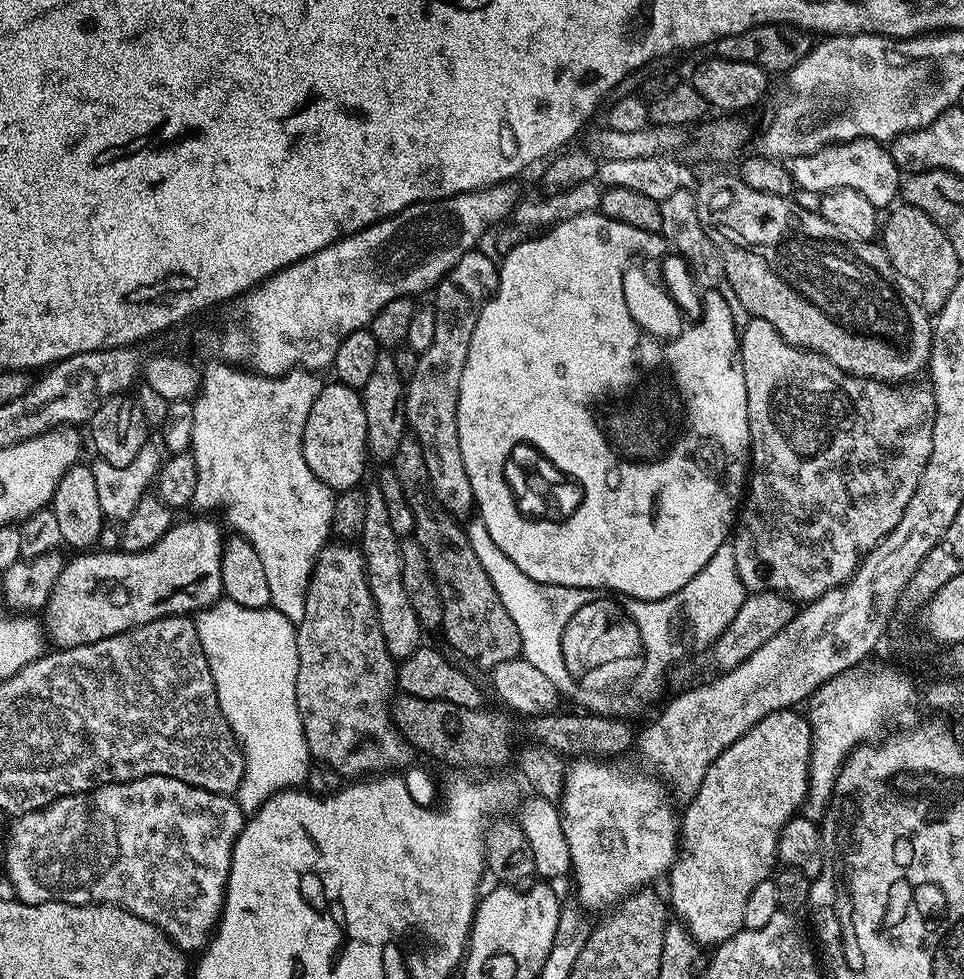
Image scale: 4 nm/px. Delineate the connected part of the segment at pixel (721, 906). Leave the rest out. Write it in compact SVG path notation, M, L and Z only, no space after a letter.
M783 708L780 712L766 714L762 722L722 750L710 770L706 770L696 793L687 801L688 809L682 812L678 824L682 847L667 877L668 892L672 895L670 908L675 919L702 946L719 946L744 928L742 910L746 907L746 898L758 882L773 875L778 864L776 851L782 826L801 811L807 798L812 730L807 715L798 713Z

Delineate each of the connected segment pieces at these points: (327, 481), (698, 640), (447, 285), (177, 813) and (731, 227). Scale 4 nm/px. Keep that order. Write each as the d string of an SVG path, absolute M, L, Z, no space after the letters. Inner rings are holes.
M339 382L325 383L310 414L304 431L304 453L310 470L324 485L333 490L357 487L364 476L364 463L369 463L368 439L366 438L366 410L357 389Z
M718 553L686 586L682 586L684 594L684 632L688 634L688 644L694 646L694 654L700 654L711 646L727 627L731 626L735 614L742 606L746 589L738 578L738 568L734 562L734 556L730 558L718 558Z
M473 250L466 254L462 254L462 258L458 258L458 262L454 262L454 266L440 279L440 283L436 285L434 289L434 295L436 295L436 300L434 299L434 307L436 309L434 342L430 342L430 346L425 350L425 352L419 353L417 358L417 369L414 370L413 376L406 382L406 391L404 393L404 409L408 415L408 426L411 435L416 436L418 442L422 446L422 455L426 458L426 471L430 473L430 486L445 510L450 513L451 516L457 518L467 517L469 515L467 512L470 510L473 511L474 508L474 490L470 486L470 478L466 478L466 462L462 462L462 446L458 446L458 390L460 389L460 383L462 382L462 370L466 366L466 354L470 350L470 338L474 338L474 326L482 314L484 303L487 302L487 300L491 300L492 294L498 286L498 278L500 277L497 261L495 259L492 261L486 253L480 251L481 250Z
M143 776L137 780L126 780L120 784L103 784L100 788L93 788L90 792L75 792L73 796L57 796L56 801L52 804L47 804L45 808L39 808L36 812L28 812L24 816L15 817L11 821L12 829L8 832L8 849L4 852L4 868L8 871L6 876L7 883L12 885L12 891L15 899L20 900L24 904L45 904L47 900L61 900L67 904L116 904L119 908L130 910L134 914L138 914L146 922L155 924L157 928L164 929L169 936L172 937L177 948L181 950L189 950L188 948L196 948L195 950L203 949L204 945L210 939L210 933L215 929L216 922L220 918L220 911L224 909L224 888L228 885L228 875L230 874L230 858L234 850L234 842L238 838L238 834L244 829L246 823L246 813L241 810L239 804L231 795L222 792L211 792L205 788L199 788L194 784L187 784L173 776Z
M732 174L732 176L716 176L713 180L705 182L701 188L696 192L696 201L698 202L698 214L702 218L702 226L710 234L710 238L720 248L720 253L724 259L724 278L727 283L731 284L734 294L738 294L738 302L742 302L742 306L746 306L749 317L757 316L766 322L770 322L770 326L774 326L774 330L778 330L778 334L782 334L782 338L787 344L793 344L795 348L807 348L809 352L818 352L821 356L825 356L830 362L834 362L834 366L838 366L844 372L850 372L853 376L865 376L868 380L882 380L886 384L893 386L899 385L901 382L908 382L911 376L916 376L920 371L929 367L932 359L932 325L933 321L930 319L930 314L924 305L920 303L917 293L914 291L911 282L902 274L898 274L898 270L894 270L894 266L890 262L890 258L885 254L883 247L879 243L869 242L866 240L849 240L847 236L841 234L838 226L833 226L832 223L826 222L826 218L820 215L819 212L811 212L810 210L803 209L798 206L792 198L782 196L774 192L759 192L758 190L750 190L750 186L746 186L746 182L740 180L739 175Z

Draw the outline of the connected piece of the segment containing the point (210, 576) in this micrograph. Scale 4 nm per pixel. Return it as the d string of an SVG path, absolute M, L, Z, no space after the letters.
M184 520L173 523L162 538L158 538L158 542L154 542L152 546L141 552L125 552L117 550L115 552L106 552L103 550L84 550L65 563L62 574L58 574L58 582L54 582L54 590L50 594L50 598L45 602L42 609L42 623L47 639L52 640L57 649L73 648L74 646L82 646L83 644L93 644L99 640L110 638L114 634L122 634L131 628L137 628L140 624L146 622L154 622L163 616L182 616L185 614L195 614L203 612L205 608L209 608L211 604L221 599L224 591L222 584L222 558L224 543L226 541L225 534L220 533L220 528L212 520Z

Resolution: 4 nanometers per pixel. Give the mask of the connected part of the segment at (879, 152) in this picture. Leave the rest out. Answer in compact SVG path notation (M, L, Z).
M848 140L845 144L834 144L809 156L795 157L790 167L797 189L821 194L839 188L858 190L877 210L895 205L902 188L900 167L894 162L891 151L879 140Z

